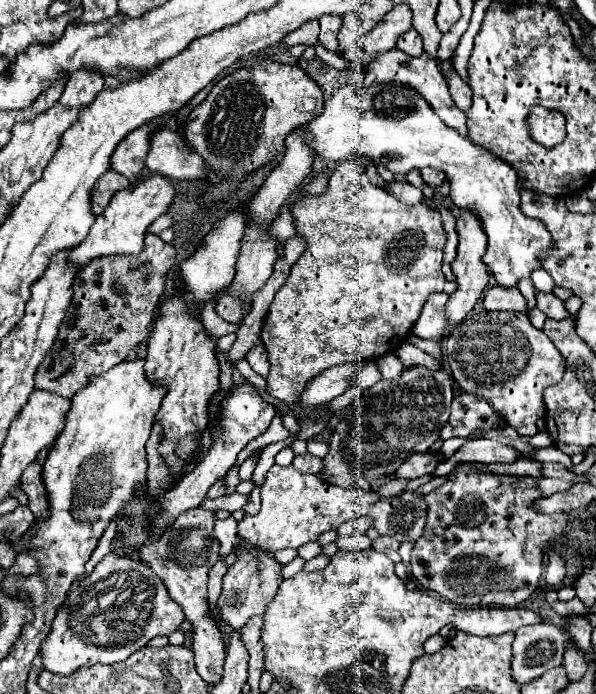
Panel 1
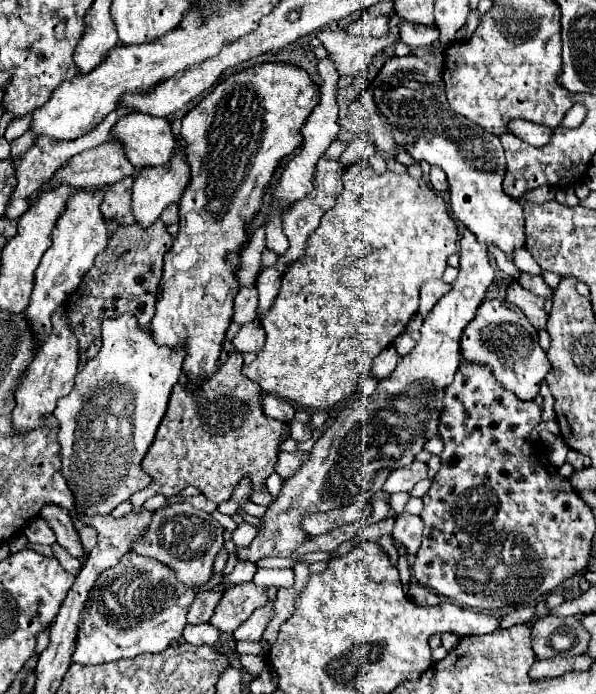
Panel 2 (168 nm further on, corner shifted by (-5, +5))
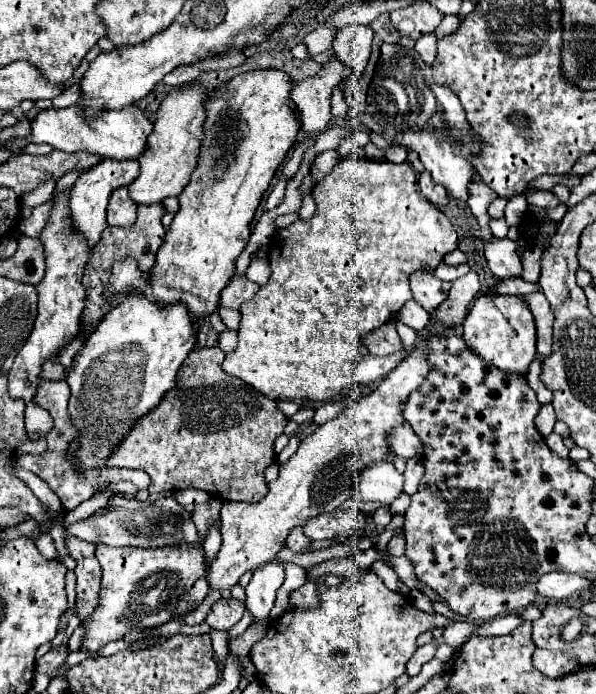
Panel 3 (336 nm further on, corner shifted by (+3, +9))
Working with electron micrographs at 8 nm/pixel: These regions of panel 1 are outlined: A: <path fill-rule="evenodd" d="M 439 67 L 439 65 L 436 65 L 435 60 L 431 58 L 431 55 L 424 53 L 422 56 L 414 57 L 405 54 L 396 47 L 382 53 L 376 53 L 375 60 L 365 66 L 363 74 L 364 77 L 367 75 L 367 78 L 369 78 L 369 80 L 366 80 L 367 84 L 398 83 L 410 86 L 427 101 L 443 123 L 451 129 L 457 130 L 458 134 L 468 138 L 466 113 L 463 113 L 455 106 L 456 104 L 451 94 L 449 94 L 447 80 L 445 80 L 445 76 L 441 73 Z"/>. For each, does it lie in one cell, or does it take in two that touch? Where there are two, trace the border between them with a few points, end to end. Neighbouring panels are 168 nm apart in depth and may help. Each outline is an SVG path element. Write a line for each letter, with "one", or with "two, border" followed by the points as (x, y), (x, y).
A: one

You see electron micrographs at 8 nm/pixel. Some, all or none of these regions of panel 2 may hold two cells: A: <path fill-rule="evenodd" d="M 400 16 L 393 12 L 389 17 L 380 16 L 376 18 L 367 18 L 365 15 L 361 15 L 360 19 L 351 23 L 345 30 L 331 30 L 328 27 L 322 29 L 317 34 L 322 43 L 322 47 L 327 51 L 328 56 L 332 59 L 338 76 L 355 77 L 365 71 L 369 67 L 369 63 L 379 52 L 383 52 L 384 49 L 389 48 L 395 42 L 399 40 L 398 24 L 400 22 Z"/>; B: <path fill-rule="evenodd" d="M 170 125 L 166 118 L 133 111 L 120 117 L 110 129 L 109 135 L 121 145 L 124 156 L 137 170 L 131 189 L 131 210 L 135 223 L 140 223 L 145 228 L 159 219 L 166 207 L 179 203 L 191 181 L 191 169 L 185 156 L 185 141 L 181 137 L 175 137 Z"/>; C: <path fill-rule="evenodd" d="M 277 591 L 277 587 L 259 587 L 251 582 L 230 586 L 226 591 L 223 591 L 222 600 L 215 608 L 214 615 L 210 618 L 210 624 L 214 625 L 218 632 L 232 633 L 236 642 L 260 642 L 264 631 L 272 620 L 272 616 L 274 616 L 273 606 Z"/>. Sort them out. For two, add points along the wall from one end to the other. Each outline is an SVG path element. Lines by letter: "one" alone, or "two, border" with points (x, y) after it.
A: two, border (388, 17), (388, 32), (383, 36), (353, 36), (345, 29)
B: two, border (176, 137), (174, 154), (167, 165), (144, 166), (137, 170)
C: two, border (265, 588), (266, 602), (260, 605), (233, 634)

